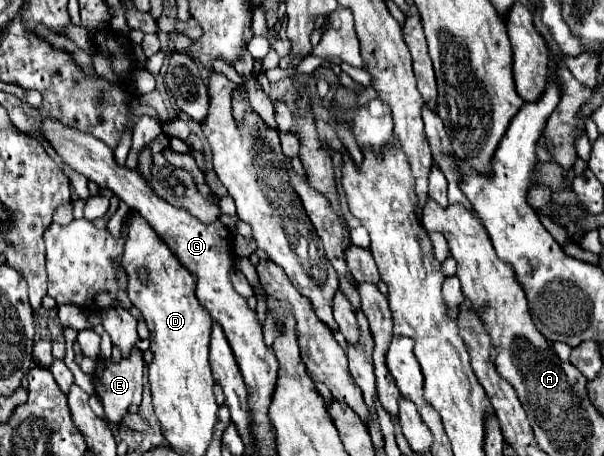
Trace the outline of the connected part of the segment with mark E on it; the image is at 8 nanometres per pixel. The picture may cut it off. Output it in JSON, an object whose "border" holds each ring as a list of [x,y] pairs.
{"border":[[[133,349],[129,359],[121,359],[119,363],[99,363],[93,381],[97,387],[97,395],[105,407],[105,417],[119,425],[127,415],[131,405],[141,405],[143,391],[143,353]]]}

